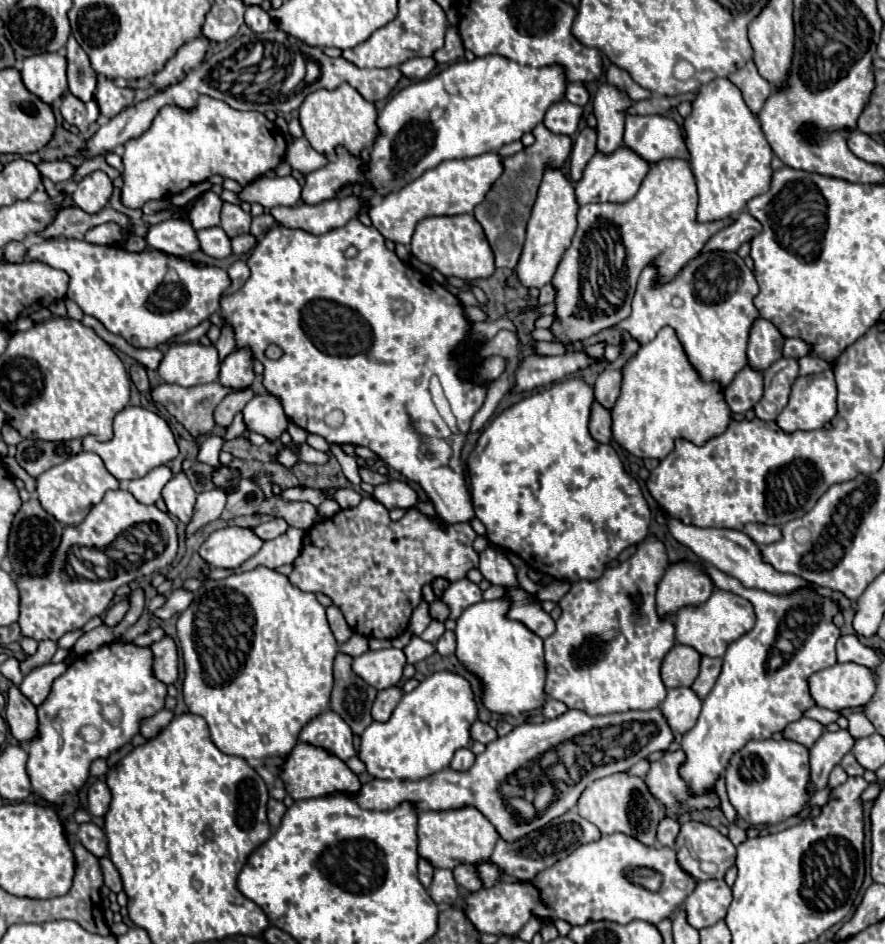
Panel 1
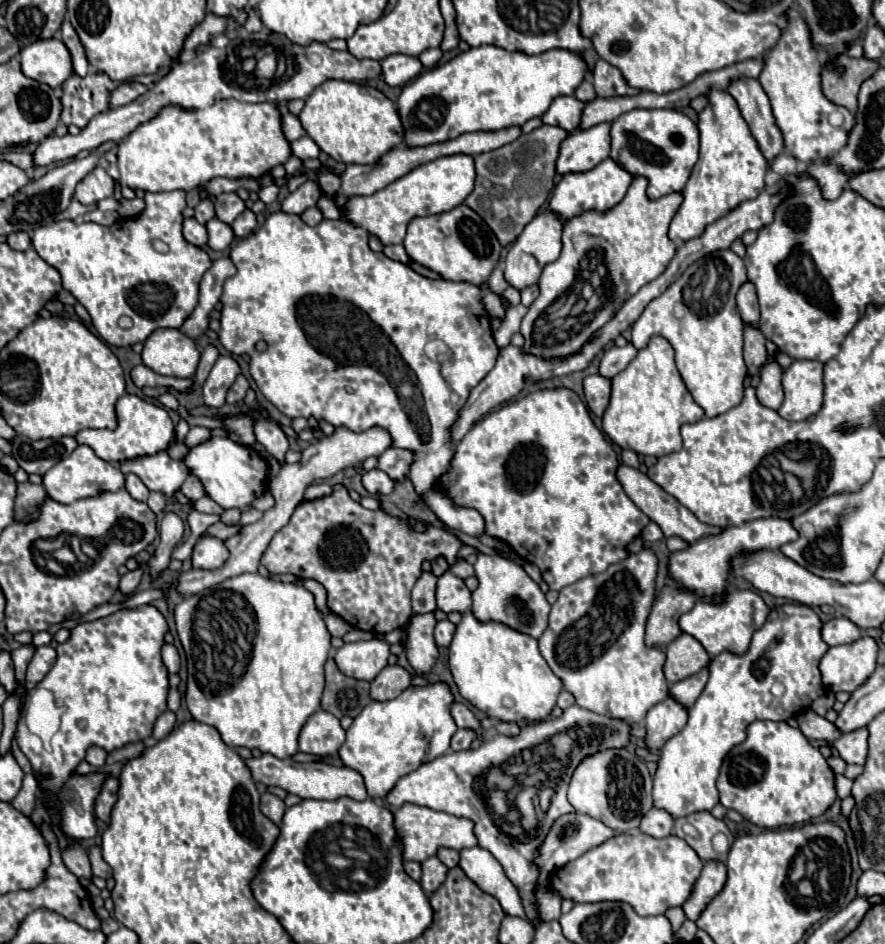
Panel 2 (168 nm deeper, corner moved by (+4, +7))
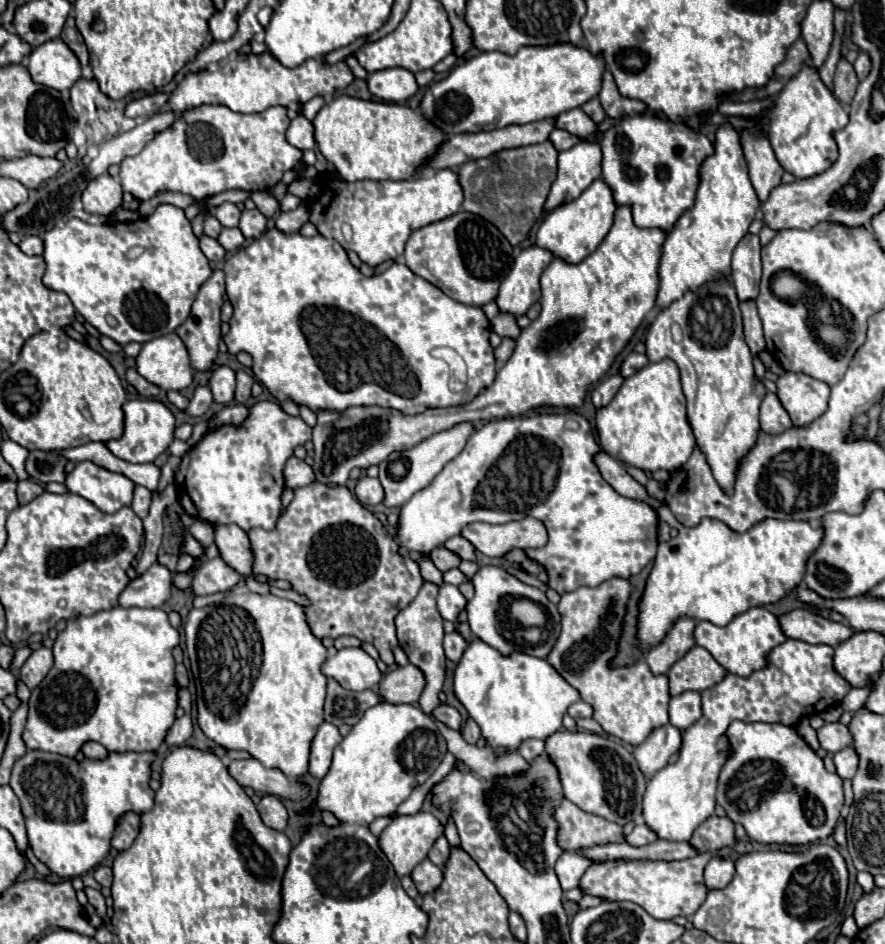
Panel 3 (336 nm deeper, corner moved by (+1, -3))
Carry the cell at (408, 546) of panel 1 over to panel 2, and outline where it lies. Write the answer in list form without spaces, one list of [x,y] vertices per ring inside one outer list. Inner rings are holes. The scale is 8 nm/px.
[[[334,484],[328,496],[306,500],[296,506],[290,522],[272,536],[272,542],[262,556],[262,564],[268,568],[270,574],[294,574],[298,578],[318,580],[326,588],[326,606],[330,612],[338,614],[354,628],[370,630],[374,634],[386,634],[402,628],[410,620],[412,608],[406,604],[410,602],[410,590],[414,582],[422,574],[422,562],[444,556],[450,564],[454,564],[460,546],[462,542],[446,530],[428,526],[428,532],[420,534],[414,532],[406,520],[390,516],[382,510],[366,510],[362,504],[350,498],[344,484]]]

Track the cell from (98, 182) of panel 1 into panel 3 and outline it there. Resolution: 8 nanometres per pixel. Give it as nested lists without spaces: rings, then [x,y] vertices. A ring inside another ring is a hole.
[[[109,174],[97,176],[87,184],[83,192],[83,206],[89,214],[105,214],[109,216],[117,206],[121,206],[121,184]]]

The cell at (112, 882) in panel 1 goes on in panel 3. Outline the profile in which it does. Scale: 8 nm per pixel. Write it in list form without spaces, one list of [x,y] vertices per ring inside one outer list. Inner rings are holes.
[[[97,866],[95,868],[95,872],[93,872],[93,878],[101,884],[101,886],[111,886],[111,882],[113,882],[113,872],[111,872],[111,868],[109,866]]]

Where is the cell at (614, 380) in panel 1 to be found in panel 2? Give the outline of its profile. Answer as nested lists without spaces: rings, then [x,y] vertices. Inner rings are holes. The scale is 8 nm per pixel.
[[[632,344],[624,346],[624,348],[620,348],[620,346],[610,348],[610,350],[604,354],[602,362],[600,362],[600,374],[606,376],[606,378],[614,378],[618,372],[622,372],[622,370],[628,366],[628,362],[630,362],[636,354],[638,354],[638,350],[636,350]]]

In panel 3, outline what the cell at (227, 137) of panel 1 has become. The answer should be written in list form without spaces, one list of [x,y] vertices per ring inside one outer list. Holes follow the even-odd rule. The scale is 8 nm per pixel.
[[[223,106],[183,112],[137,156],[121,162],[123,192],[133,194],[137,200],[151,200],[161,192],[181,192],[201,200],[233,188],[247,192],[273,188],[303,156],[299,148],[287,142],[287,126],[287,110],[279,106],[255,114],[239,114]]]

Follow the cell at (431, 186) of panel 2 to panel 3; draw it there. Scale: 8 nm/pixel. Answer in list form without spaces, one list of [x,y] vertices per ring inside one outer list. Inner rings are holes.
[[[447,168],[425,170],[417,178],[399,182],[345,182],[335,176],[327,176],[321,182],[321,196],[307,206],[311,212],[311,222],[317,226],[319,234],[335,238],[345,250],[355,250],[365,264],[377,266],[399,258],[413,230],[453,216],[461,204],[463,188],[459,174]]]

